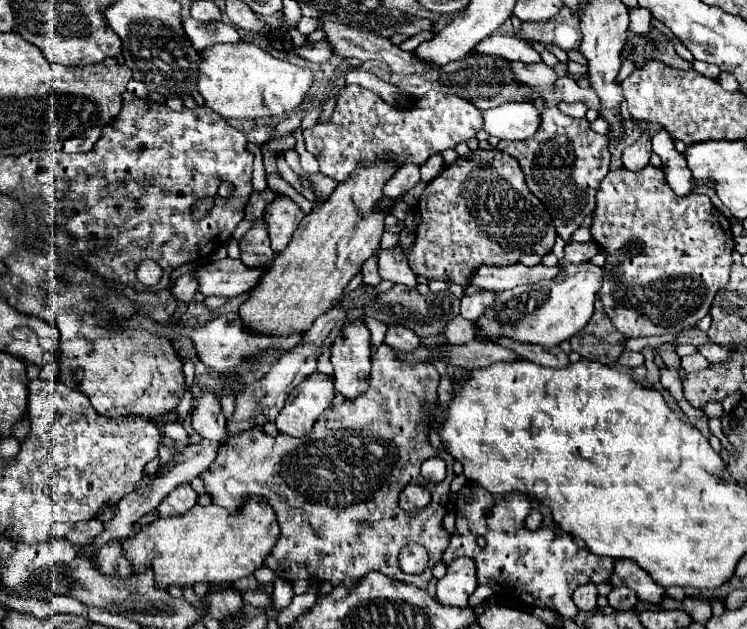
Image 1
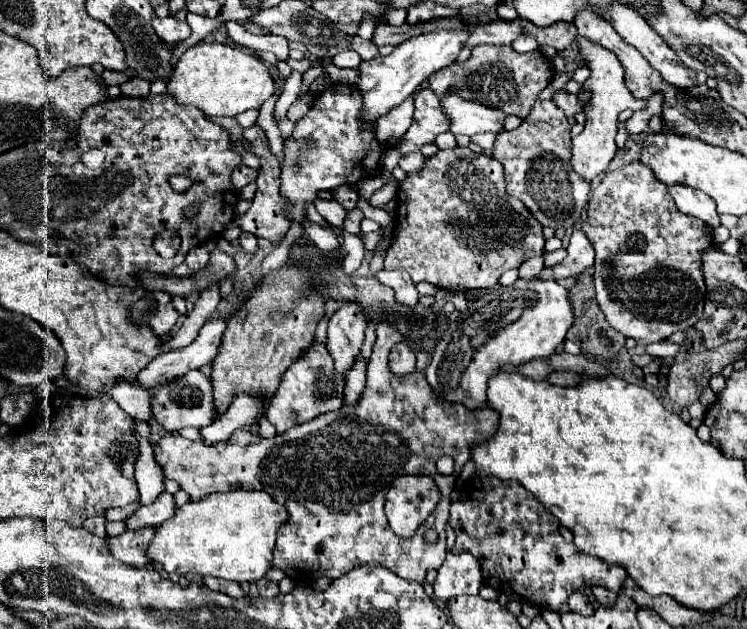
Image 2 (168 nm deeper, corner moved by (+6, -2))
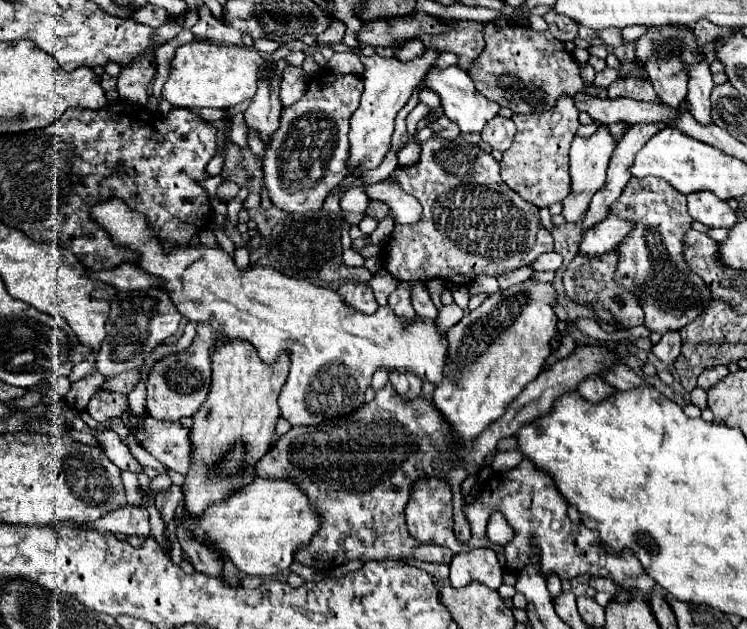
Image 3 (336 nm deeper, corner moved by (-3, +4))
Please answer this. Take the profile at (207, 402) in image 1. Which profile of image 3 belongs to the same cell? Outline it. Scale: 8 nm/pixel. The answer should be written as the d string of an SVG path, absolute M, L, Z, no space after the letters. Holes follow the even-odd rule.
M199 324L197 336L191 344L189 352L169 354L163 362L159 362L147 384L147 410L155 420L163 422L179 422L185 416L193 416L203 400L207 398L209 386L211 386L211 360L209 360L209 348L215 344L217 334L209 324Z

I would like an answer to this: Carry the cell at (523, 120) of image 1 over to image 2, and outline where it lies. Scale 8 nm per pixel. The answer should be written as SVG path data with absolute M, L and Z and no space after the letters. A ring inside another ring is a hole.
M456 94L442 96L440 106L444 116L450 120L450 132L454 136L458 134L474 136L478 132L500 132L504 128L502 110L494 110L478 102L464 100Z

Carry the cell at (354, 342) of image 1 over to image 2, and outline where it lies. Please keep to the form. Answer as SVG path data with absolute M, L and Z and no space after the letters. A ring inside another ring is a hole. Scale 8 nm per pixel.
M358 302L342 304L328 320L328 350L338 372L348 372L364 342L366 314Z

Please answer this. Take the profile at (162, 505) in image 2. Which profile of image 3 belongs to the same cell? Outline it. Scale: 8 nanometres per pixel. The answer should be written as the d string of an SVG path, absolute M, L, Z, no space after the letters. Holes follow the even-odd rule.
M123 506L97 522L81 524L81 528L95 528L97 532L113 532L113 534L139 534L149 536L149 514L143 506Z

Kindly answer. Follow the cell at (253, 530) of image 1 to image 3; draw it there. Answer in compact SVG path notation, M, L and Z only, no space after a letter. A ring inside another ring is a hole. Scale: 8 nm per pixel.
M255 478L231 496L211 504L201 520L187 514L183 526L197 542L203 542L205 548L227 556L241 574L275 576L291 566L293 552L305 548L319 530L319 516L295 484L287 480Z

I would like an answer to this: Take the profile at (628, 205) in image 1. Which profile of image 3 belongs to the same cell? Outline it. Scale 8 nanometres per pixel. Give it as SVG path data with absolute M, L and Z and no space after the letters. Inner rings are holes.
M633 176L619 200L611 204L609 214L633 222L627 240L615 248L619 256L615 282L637 296L645 312L643 324L649 332L667 334L693 322L711 302L711 292L701 276L687 268L683 256L683 236L693 224L685 196L679 196L671 184L655 176L645 176L643 180Z

